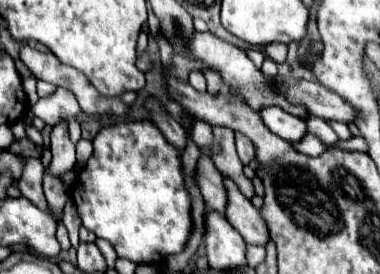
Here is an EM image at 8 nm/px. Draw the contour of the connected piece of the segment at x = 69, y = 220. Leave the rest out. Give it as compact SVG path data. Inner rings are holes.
M70 199L65 205L62 222L67 228L72 247L77 249L80 242L79 228L82 224L76 205L72 199Z

